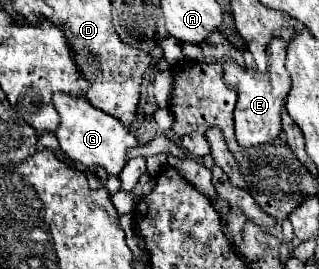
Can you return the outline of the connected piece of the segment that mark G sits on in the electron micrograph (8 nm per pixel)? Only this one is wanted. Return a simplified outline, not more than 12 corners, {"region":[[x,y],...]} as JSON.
{"region":[[54,94],[66,156],[118,176],[130,128],[86,98]]}

